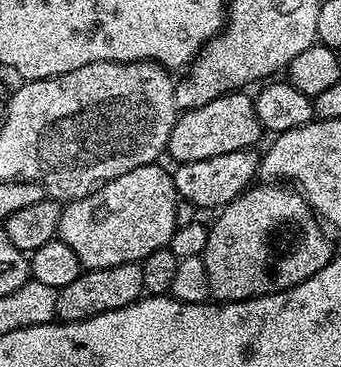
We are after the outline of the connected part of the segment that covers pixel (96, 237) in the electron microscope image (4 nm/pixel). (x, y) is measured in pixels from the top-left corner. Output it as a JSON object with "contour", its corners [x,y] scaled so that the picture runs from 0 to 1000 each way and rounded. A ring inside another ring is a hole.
{"contour":[[[472,447],[384,458],[384,469],[361,469],[323,496],[299,496],[284,515],[255,534],[226,540],[217,550],[188,553],[179,564],[179,597],[167,624],[167,646],[220,698],[232,698],[249,736],[290,730],[337,730],[349,719],[411,717],[443,687],[481,681],[493,673],[501,643],[516,632],[522,610],[513,599],[513,567],[525,542],[507,499],[507,477]]]}

